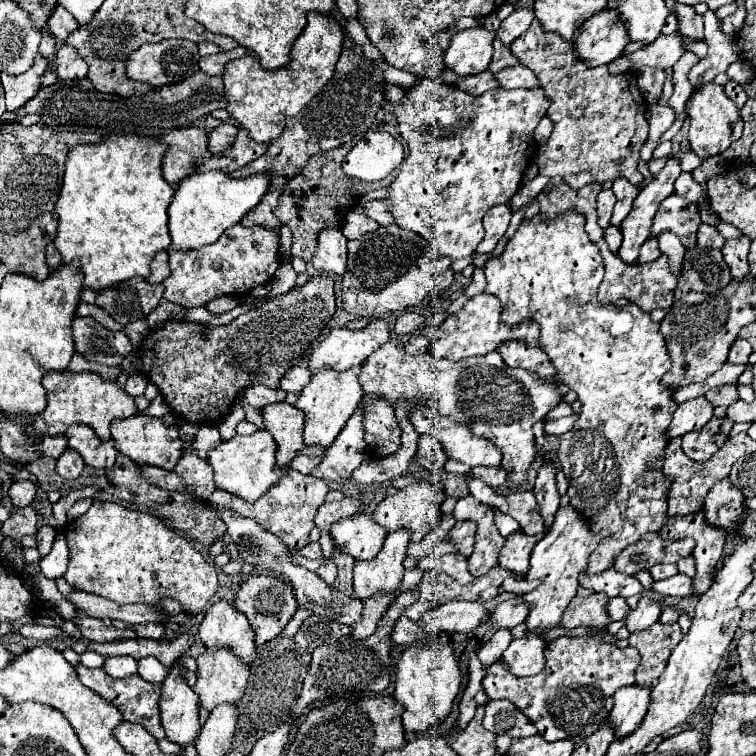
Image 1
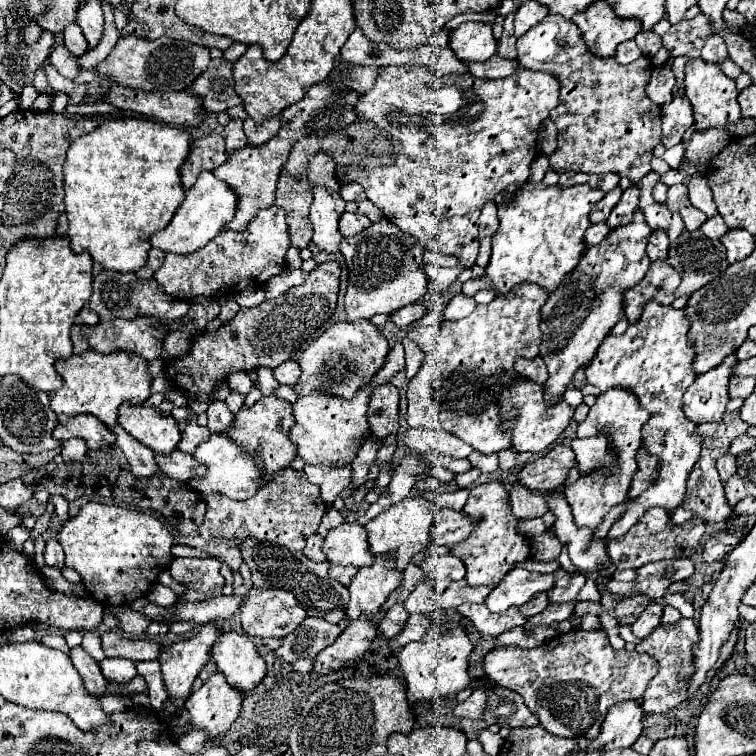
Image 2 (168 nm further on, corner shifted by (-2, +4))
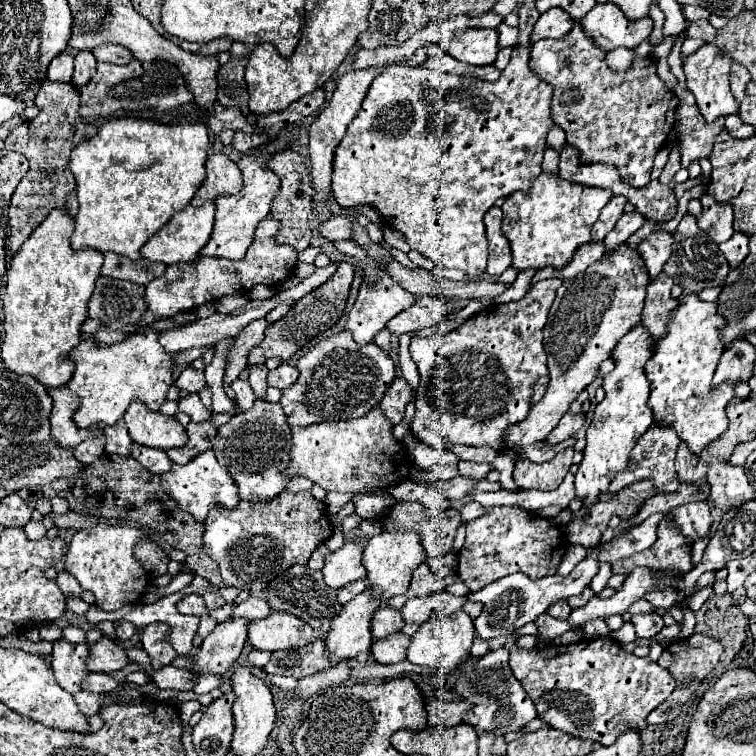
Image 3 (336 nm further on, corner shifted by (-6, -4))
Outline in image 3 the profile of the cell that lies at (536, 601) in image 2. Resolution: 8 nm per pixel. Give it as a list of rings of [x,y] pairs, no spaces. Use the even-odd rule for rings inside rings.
[[[558,602],[558,604],[550,604],[550,608],[548,608],[548,612],[546,612],[548,616],[552,616],[552,618],[560,618],[560,620],[566,620],[568,618],[568,614],[570,614],[570,606],[566,604],[566,602]]]

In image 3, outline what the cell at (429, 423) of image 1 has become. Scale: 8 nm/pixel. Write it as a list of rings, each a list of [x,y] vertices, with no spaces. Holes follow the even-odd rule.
[[[560,278],[542,280],[534,284],[522,300],[488,306],[450,334],[412,338],[410,354],[418,366],[420,384],[416,394],[416,414],[410,430],[420,442],[438,450],[446,450],[452,444],[468,444],[490,446],[502,454],[510,452],[504,442],[504,432],[506,428],[522,422],[528,416],[528,410],[532,406],[532,386],[540,376],[548,374],[546,352],[542,346],[542,328],[548,320],[550,304],[554,302],[560,284]]]

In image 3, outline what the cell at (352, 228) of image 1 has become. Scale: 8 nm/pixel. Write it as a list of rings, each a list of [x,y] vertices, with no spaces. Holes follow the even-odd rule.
[[[334,216],[334,218],[326,220],[326,222],[322,222],[318,226],[318,230],[330,242],[350,240],[352,238],[352,232],[354,232],[354,222],[350,218],[344,218],[344,216]]]

